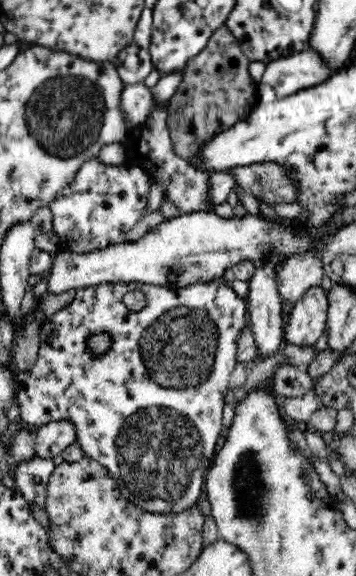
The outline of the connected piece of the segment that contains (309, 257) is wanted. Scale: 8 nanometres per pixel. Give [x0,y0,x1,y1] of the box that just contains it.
[279,250,323,313]

